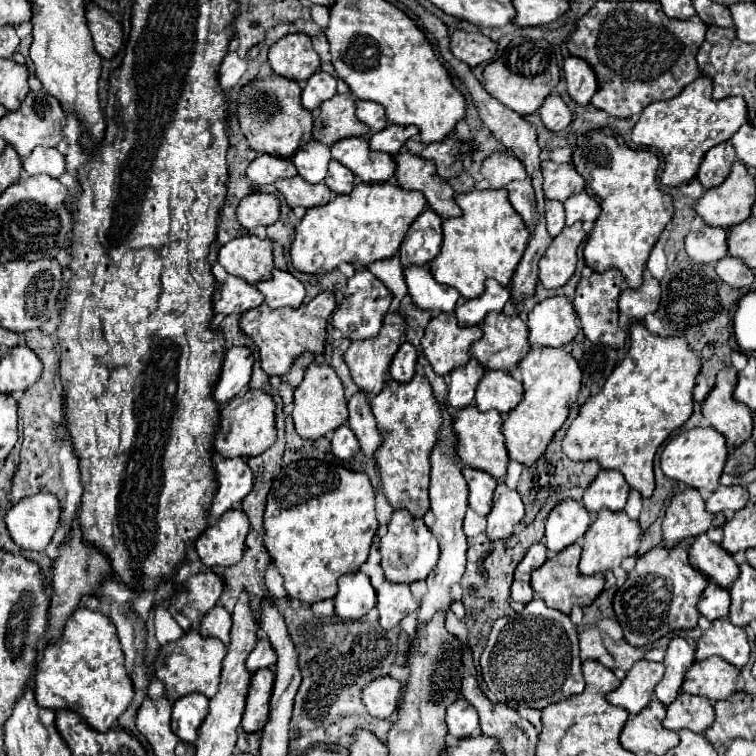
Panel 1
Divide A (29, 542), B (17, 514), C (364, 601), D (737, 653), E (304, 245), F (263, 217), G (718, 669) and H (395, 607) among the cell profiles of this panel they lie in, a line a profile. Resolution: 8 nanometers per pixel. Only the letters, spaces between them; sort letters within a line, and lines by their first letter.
A B
C
D
E
F
G
H

